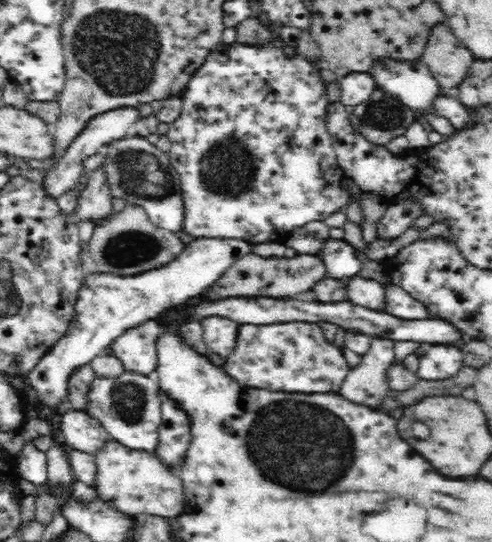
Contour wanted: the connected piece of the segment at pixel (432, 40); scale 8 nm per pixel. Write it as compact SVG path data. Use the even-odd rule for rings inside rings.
M445 21L435 22L430 27L420 58L446 93L451 94L475 60L472 53L458 42Z

